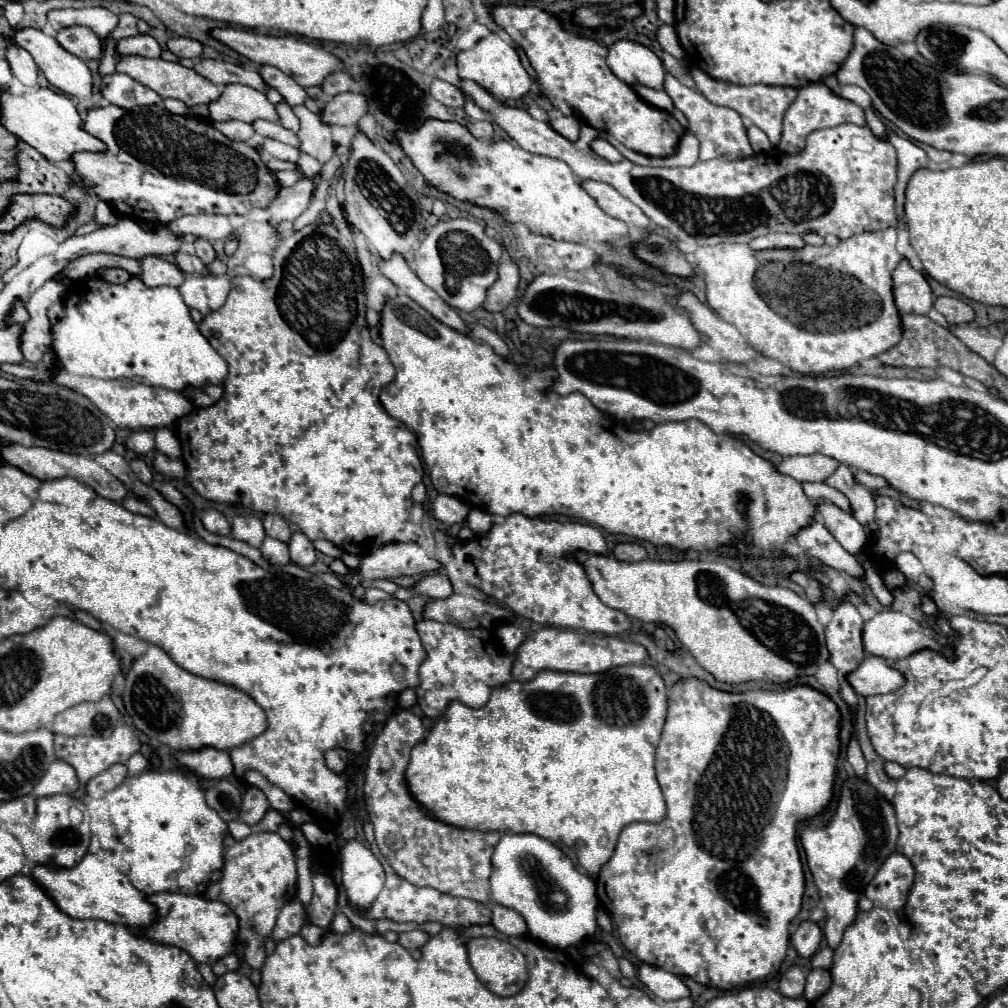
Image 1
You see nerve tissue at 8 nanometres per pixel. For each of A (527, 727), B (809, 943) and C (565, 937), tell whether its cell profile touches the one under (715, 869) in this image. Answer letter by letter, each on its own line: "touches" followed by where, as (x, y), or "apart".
A: touches (657, 781)
B: touches (788, 940)
C: touches (597, 893)

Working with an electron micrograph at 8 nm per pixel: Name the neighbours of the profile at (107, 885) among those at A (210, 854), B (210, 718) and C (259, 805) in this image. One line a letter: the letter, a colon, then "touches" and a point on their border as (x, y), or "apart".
A: touches (119, 871)
B: apart
C: apart

